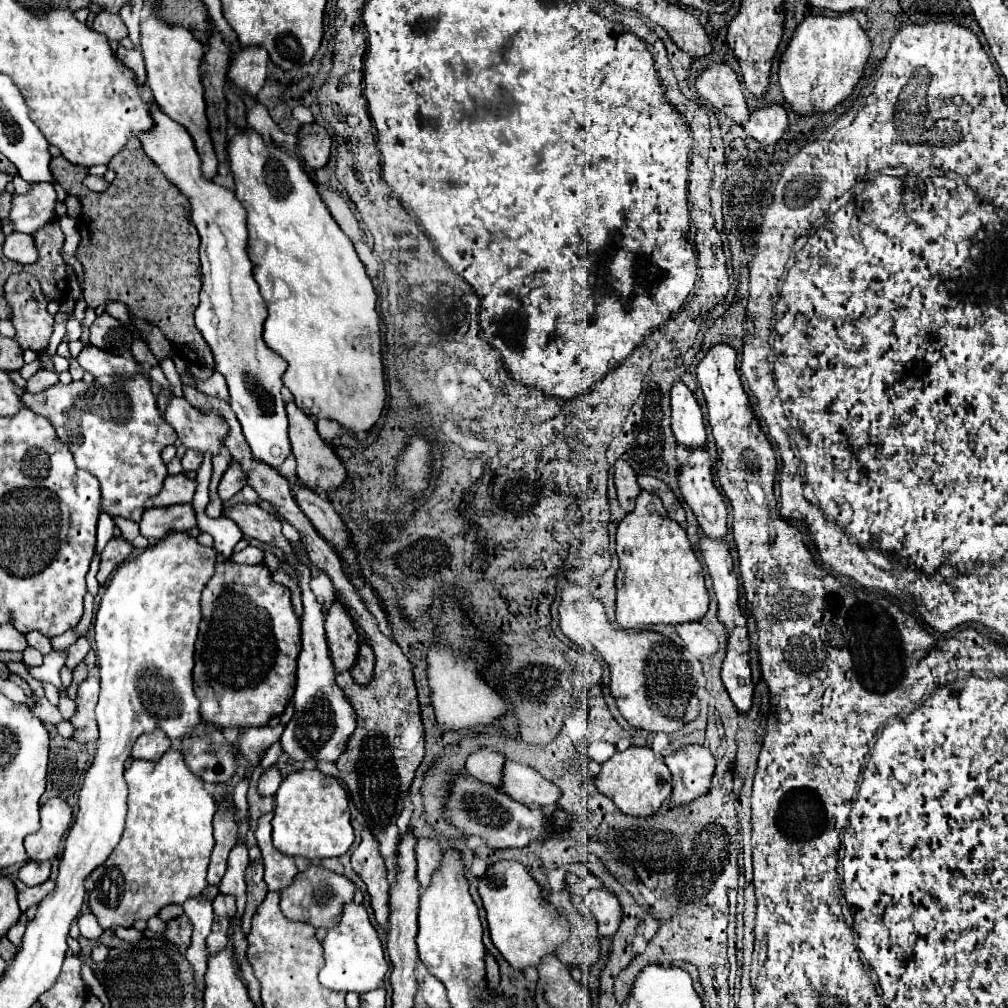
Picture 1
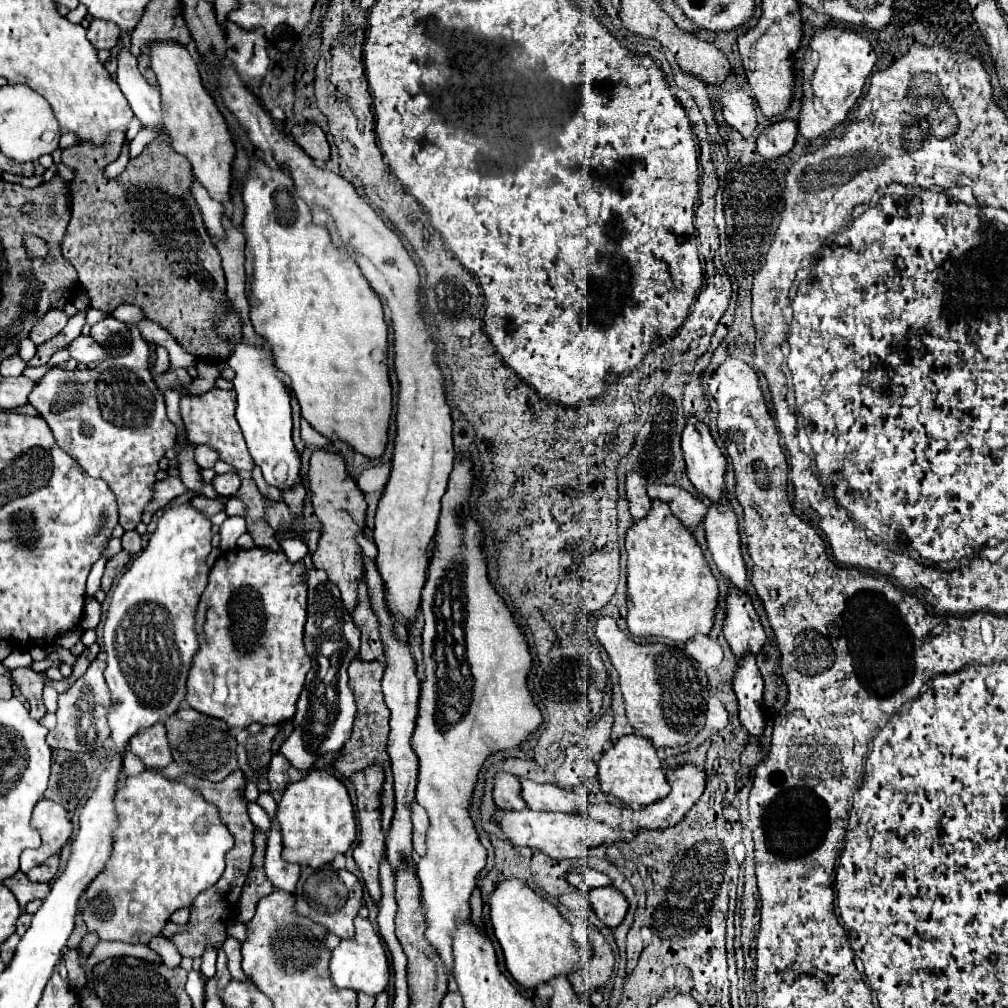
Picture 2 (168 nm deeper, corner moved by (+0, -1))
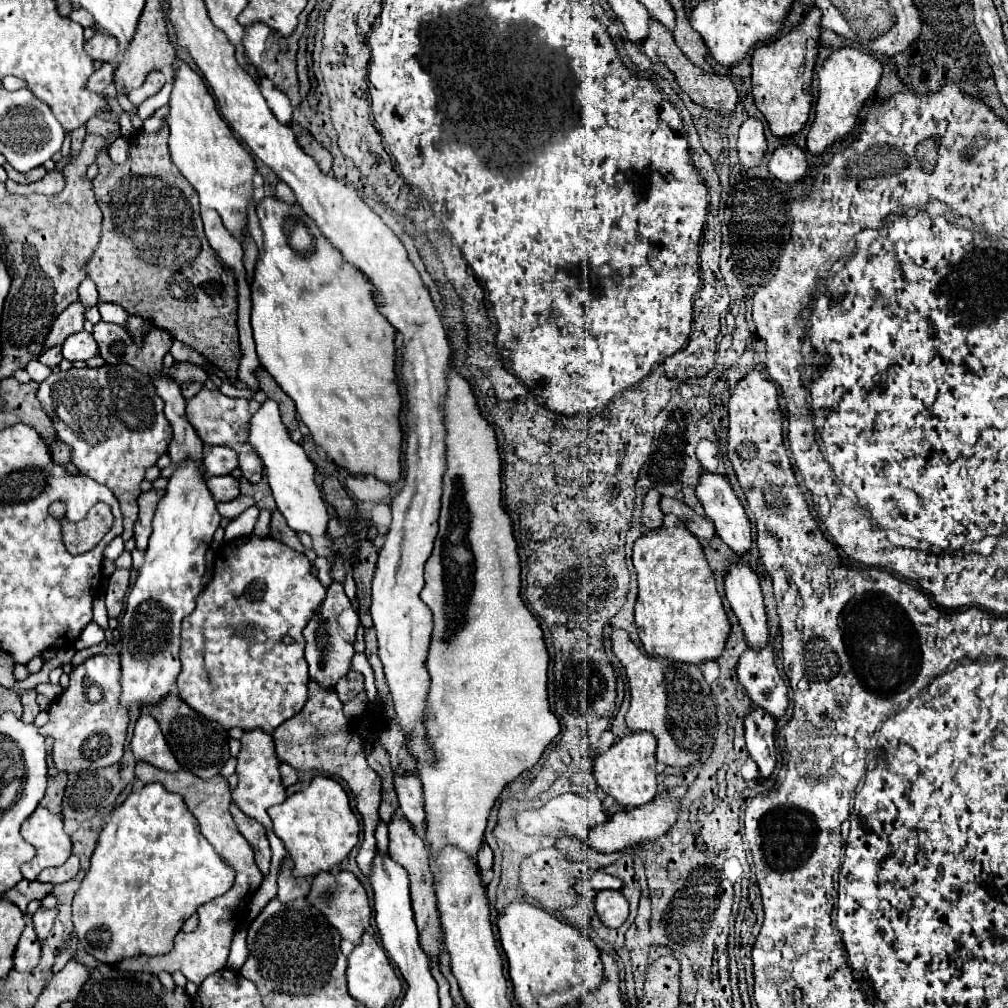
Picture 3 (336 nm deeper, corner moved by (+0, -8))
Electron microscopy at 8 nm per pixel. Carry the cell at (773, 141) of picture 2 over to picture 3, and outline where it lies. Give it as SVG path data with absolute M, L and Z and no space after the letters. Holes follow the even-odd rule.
M783 145L773 151L769 171L783 183L799 183L807 173L805 153L797 145Z

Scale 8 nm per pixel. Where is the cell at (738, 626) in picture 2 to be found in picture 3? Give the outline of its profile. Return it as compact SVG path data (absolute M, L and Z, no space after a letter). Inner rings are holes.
M769 647L759 653L747 649L739 659L737 675L739 683L745 687L749 699L755 705L759 705L773 719L785 715L789 705L787 685L775 667L773 651Z

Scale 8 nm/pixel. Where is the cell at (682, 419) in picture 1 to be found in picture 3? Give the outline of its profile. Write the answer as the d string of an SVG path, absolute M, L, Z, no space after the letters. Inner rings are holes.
M703 471L697 485L697 497L703 503L705 515L715 523L717 535L739 557L747 555L751 549L751 523L727 479Z

